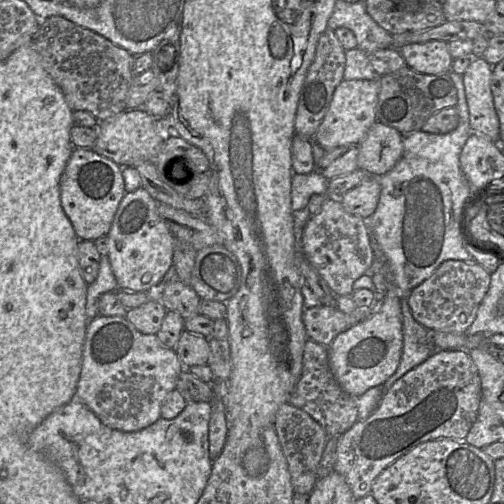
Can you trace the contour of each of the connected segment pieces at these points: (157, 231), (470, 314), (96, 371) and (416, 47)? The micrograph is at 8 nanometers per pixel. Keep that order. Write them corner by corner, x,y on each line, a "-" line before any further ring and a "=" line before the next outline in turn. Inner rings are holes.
143,187
125,193
106,235
108,258
121,290
148,292
160,283
172,266
175,237
159,216
157,202
=
446,260
420,285
411,290
407,304
415,321
427,330
463,334
476,317
488,291
490,276
482,266
461,260
=
97,315
87,323
75,395
109,428
123,432
138,431
161,417
162,401
176,388
177,378
183,369
175,350
165,347
156,334
141,333
125,316
=
444,41
407,44
399,52
409,68
427,75
447,73
453,61

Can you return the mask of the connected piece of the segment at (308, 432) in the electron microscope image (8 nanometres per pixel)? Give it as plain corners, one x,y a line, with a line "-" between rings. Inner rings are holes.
289,403
279,407
274,429
287,462
294,493
309,495
317,481
318,465
329,436
309,414

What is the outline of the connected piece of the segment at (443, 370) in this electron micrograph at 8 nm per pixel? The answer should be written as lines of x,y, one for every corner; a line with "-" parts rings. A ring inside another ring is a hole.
435,349
427,360
408,371
391,386
366,420
356,421
338,438
333,471
343,476
355,500
360,499
371,493
374,480
383,470
419,444
440,438
464,440
477,418
480,400
479,374
468,353
460,350

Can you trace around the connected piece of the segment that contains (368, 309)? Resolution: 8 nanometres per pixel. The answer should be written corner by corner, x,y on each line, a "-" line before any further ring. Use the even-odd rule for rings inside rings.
375,301
370,306
358,306
351,313
343,313
336,306
317,305
312,308
304,308
302,320
308,339
328,347
333,339
340,333
367,319
381,309
381,301

